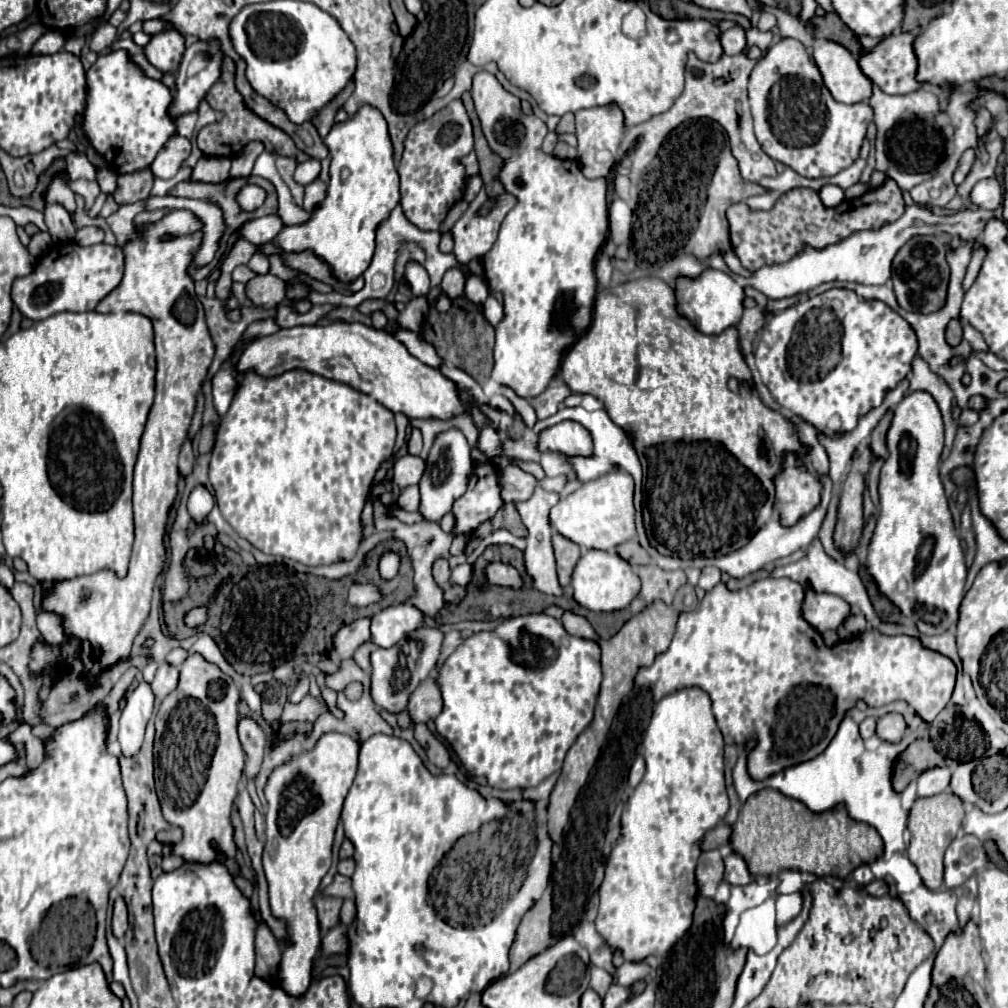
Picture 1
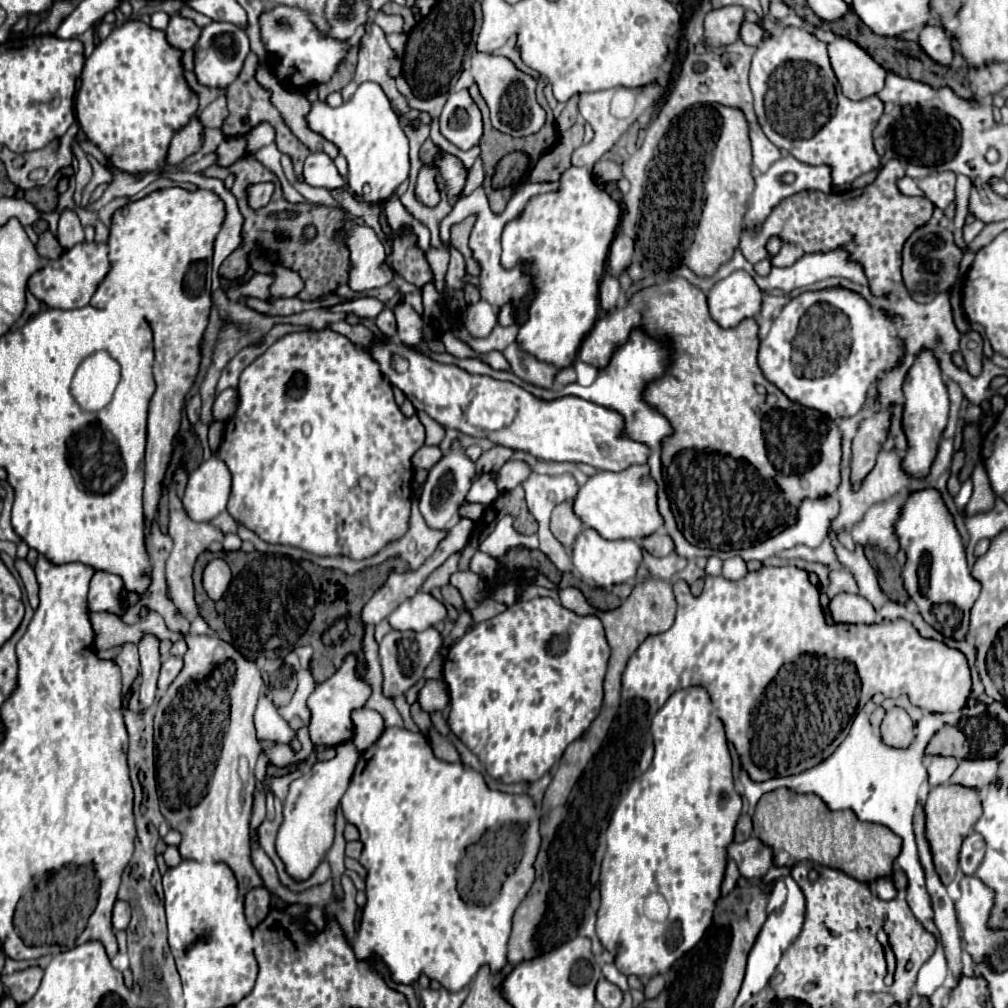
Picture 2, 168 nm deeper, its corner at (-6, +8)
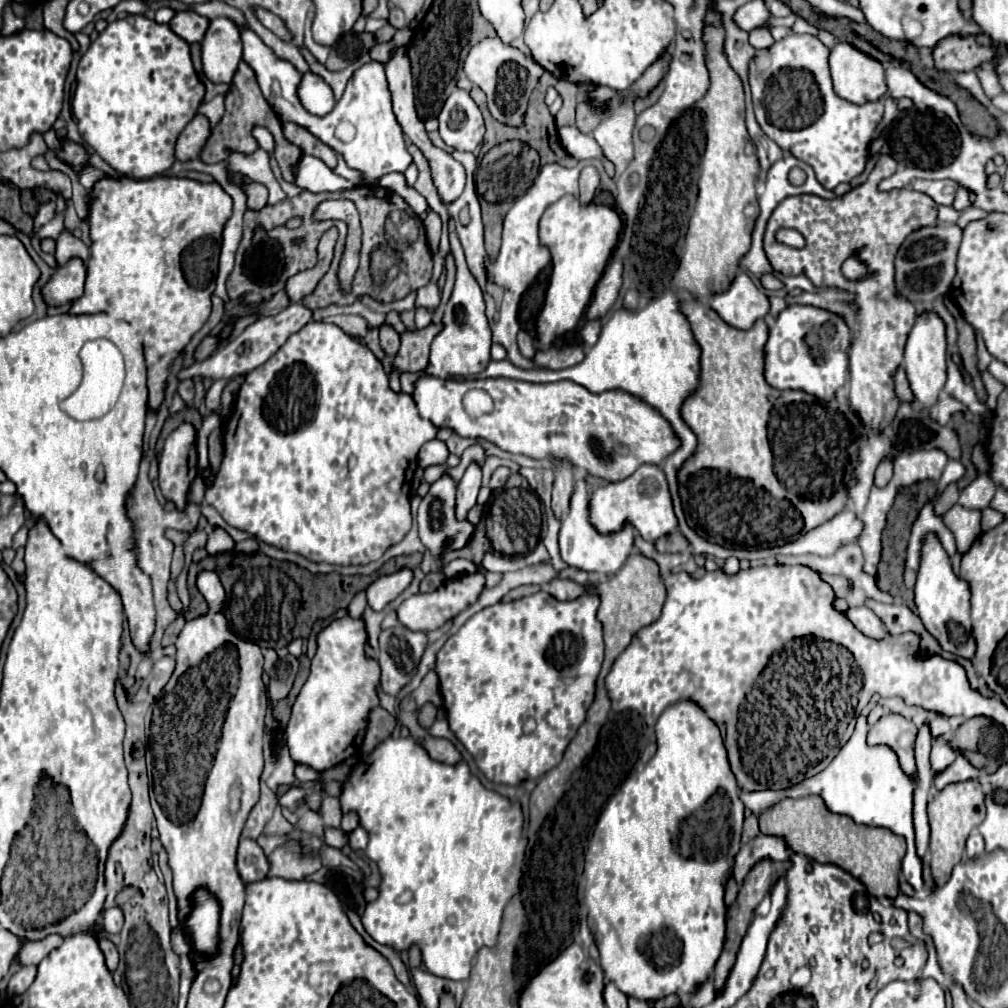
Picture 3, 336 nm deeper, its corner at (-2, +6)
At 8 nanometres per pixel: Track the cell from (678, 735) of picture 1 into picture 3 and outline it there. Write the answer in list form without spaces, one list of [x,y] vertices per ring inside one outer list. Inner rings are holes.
[[[677,702],[669,706],[655,724],[657,732],[657,754],[649,760],[645,770],[633,772],[619,786],[617,794],[609,800],[607,808],[597,820],[589,850],[585,852],[585,904],[589,910],[589,928],[599,948],[599,964],[605,976],[627,996],[637,1000],[655,1002],[669,994],[685,992],[691,994],[703,984],[723,950],[725,940],[725,914],[723,902],[725,884],[731,878],[731,864],[738,854],[744,823],[744,805],[740,799],[740,788],[729,768],[727,750],[723,746],[721,732],[713,720],[701,712],[693,702]],[[717,790],[731,794],[733,842],[731,858],[707,860],[685,860],[673,848],[673,836],[683,816],[689,816],[701,808]]]

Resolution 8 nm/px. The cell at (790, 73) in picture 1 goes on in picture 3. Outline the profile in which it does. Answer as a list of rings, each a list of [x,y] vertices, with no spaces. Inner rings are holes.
[[[791,34],[775,42],[771,48],[757,52],[757,56],[751,60],[749,66],[749,84],[753,94],[755,116],[761,130],[773,142],[777,142],[785,152],[791,152],[795,158],[807,162],[815,170],[817,180],[827,190],[835,190],[837,184],[849,182],[851,178],[863,172],[865,162],[869,158],[869,142],[883,116],[883,104],[867,102],[863,106],[857,106],[839,98],[831,86],[827,58],[829,58],[829,48],[819,38],[809,34]]]

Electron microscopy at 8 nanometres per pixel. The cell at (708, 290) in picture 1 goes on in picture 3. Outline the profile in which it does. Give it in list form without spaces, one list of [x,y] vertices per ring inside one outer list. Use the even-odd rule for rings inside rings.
[[[743,270],[737,272],[737,278],[725,292],[711,296],[709,304],[727,324],[741,330],[749,330],[755,320],[769,314],[769,298]]]

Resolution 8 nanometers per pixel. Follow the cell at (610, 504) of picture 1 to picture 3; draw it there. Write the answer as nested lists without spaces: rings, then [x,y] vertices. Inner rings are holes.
[[[643,464],[633,476],[621,482],[607,484],[597,488],[591,494],[591,524],[601,532],[617,532],[621,530],[623,522],[629,520],[647,542],[655,542],[657,538],[671,534],[677,528],[677,516],[673,512],[673,502],[667,486],[667,478],[661,466],[657,464]]]

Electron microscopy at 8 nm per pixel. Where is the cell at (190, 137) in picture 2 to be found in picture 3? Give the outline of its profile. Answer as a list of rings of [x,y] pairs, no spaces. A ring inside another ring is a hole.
[[[197,114],[177,138],[177,150],[175,150],[177,160],[181,160],[181,162],[195,160],[199,156],[199,152],[203,150],[209,136],[211,136],[209,120],[203,114]]]

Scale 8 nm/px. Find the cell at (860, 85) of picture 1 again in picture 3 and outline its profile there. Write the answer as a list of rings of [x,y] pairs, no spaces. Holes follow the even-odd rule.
[[[837,42],[835,48],[831,48],[829,66],[831,66],[831,78],[833,78],[835,94],[841,96],[841,98],[847,100],[847,102],[853,102],[853,104],[875,102],[875,100],[883,98],[885,92],[887,92],[883,66],[881,66],[875,58],[863,54],[861,50],[853,48],[853,46],[847,44],[847,42]]]

